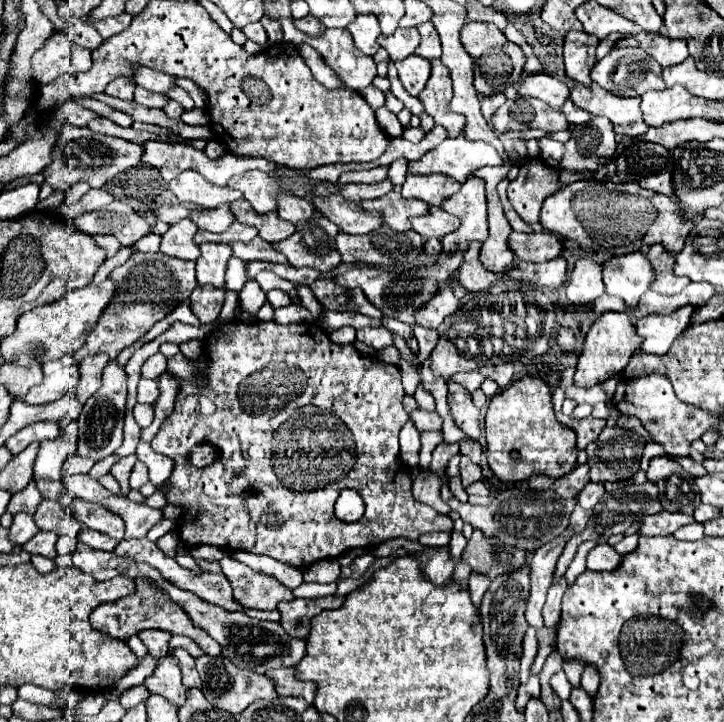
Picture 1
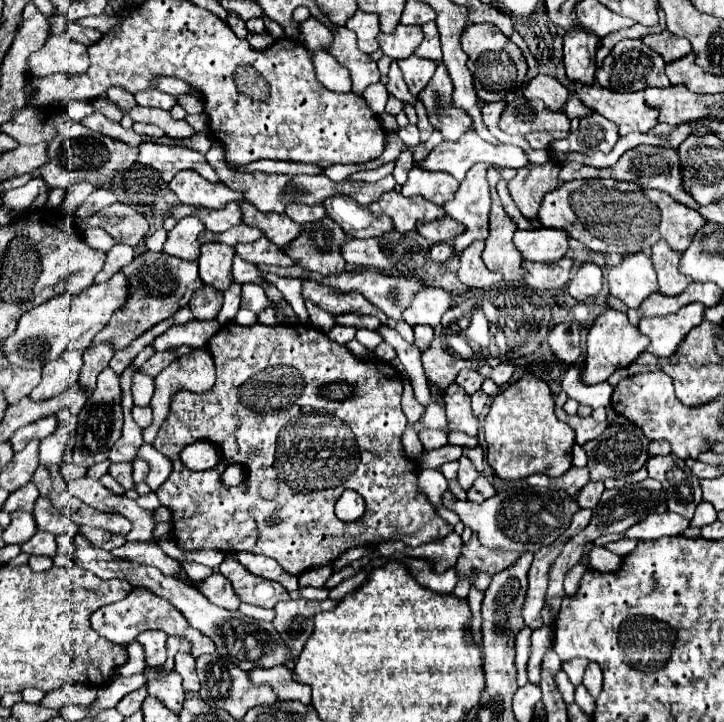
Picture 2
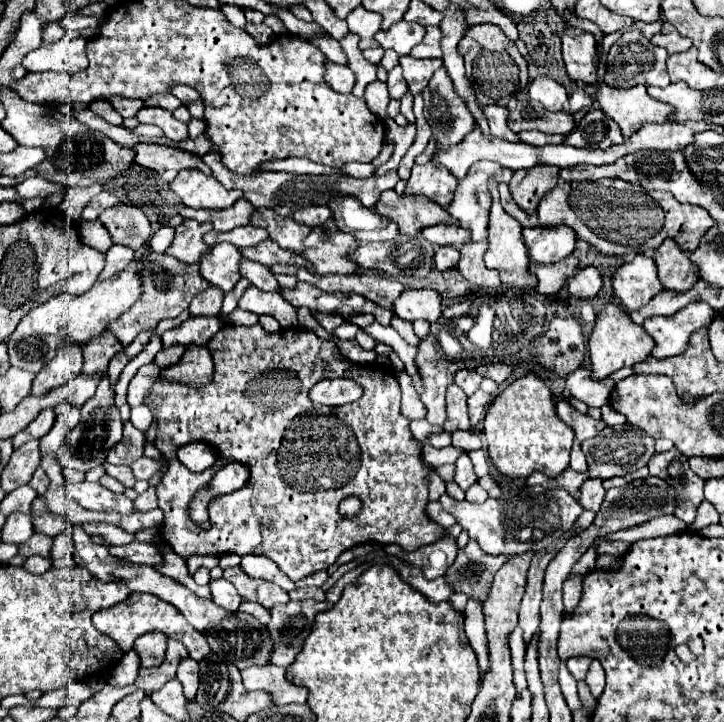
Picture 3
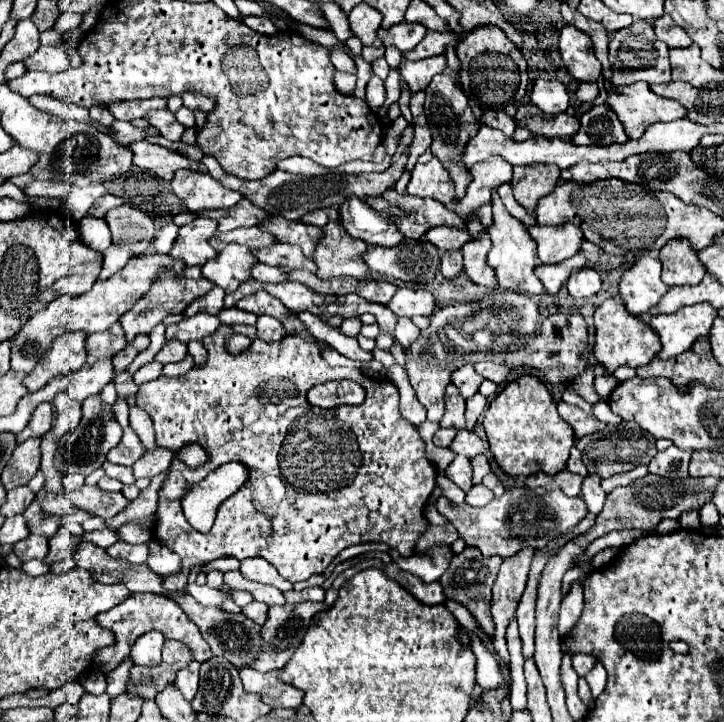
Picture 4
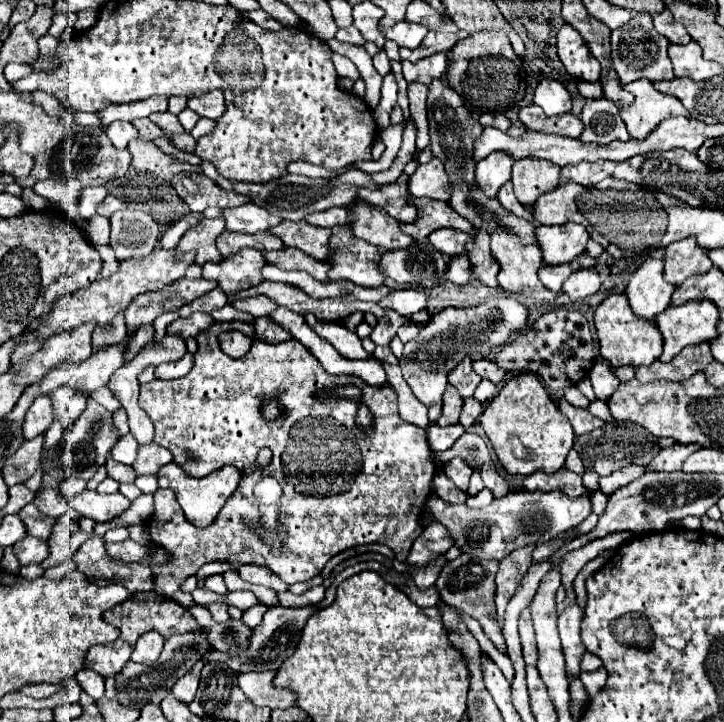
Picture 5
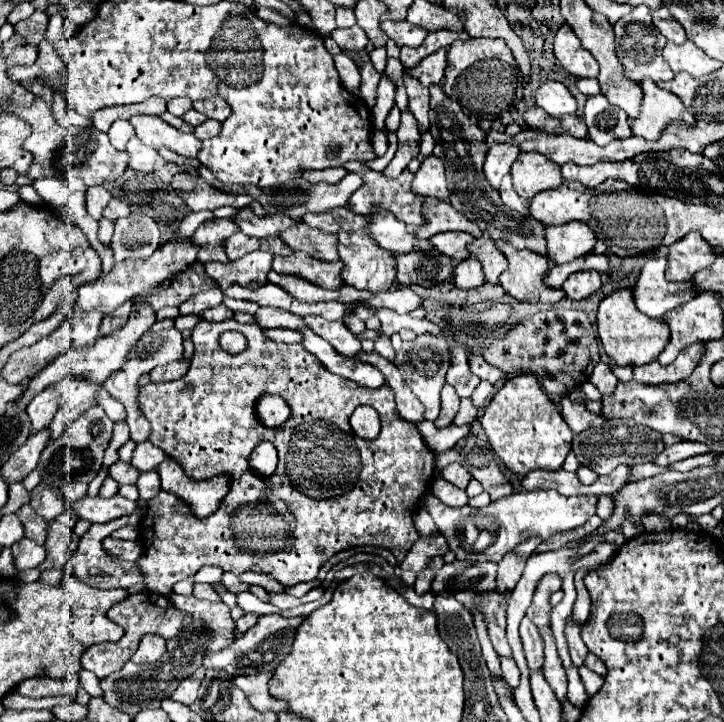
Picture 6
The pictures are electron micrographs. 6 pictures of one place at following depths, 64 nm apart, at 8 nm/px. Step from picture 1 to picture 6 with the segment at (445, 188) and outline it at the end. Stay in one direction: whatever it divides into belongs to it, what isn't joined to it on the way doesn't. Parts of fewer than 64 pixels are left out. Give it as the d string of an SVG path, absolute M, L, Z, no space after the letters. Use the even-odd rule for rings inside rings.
M434 154L428 156L418 172L414 174L412 182L412 192L418 196L432 196L438 200L448 200L450 190L446 184L446 174L444 174L444 164L438 160Z

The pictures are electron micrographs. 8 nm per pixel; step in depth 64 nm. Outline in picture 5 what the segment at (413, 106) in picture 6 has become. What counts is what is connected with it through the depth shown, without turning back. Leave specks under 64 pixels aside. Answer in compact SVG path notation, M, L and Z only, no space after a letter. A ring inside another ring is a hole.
M410 84L410 86L408 86L410 114L412 114L412 122L414 122L416 130L418 130L414 162L418 160L418 152L422 152L422 148L426 148L426 146L430 144L428 118L426 118L426 94L428 94L428 86L424 86L424 84Z

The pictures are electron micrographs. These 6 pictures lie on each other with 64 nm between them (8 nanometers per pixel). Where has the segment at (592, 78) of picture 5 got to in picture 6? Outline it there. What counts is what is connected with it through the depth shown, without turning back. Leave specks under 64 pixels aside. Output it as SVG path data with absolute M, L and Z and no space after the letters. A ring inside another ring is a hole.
M564 24L554 38L554 54L564 66L566 72L570 72L576 78L598 78L598 62L596 58L582 48L578 36L572 32L568 24Z

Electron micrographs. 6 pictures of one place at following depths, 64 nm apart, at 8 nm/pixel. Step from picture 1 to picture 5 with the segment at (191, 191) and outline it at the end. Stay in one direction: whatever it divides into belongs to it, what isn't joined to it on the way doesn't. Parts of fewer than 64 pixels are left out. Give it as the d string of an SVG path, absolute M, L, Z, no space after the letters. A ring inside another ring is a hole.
M180 172L172 180L178 196L188 204L192 212L204 212L206 208L234 208L238 204L246 204L246 196L234 190L224 190L214 180L202 174L186 174Z

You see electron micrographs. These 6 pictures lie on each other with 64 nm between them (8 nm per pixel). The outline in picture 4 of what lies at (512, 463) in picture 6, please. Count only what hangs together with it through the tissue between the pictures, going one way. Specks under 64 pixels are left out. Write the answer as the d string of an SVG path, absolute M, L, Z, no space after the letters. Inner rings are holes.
M520 376L510 382L488 406L484 414L484 430L494 460L508 476L530 476L538 470L556 474L566 468L570 448L574 446L574 432L558 416L556 404L550 404L548 388L536 376Z

